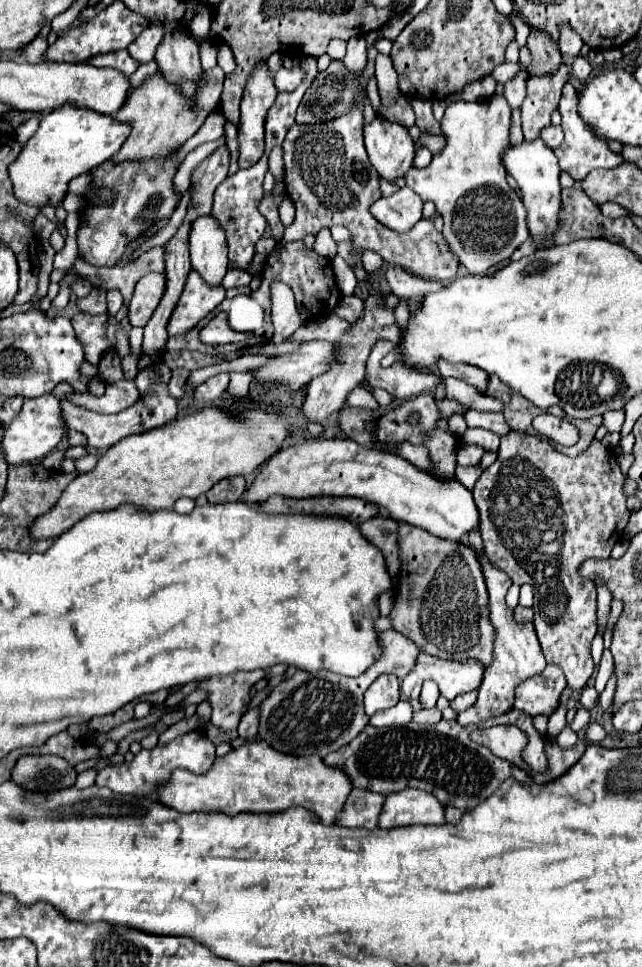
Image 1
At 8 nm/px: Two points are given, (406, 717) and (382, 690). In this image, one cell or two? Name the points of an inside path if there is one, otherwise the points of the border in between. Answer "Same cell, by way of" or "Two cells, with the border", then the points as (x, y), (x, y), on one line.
Two cells, with the border (369, 716), (375, 715), (380, 711), (385, 711), (386, 709), (391, 709), (392, 707), (395, 707), (402, 697)

